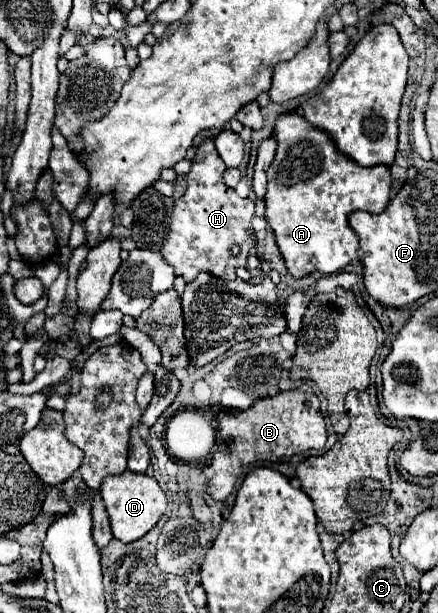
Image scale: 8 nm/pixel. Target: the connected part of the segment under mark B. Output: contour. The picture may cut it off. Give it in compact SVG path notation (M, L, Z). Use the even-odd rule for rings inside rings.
M307 383L291 391L279 391L273 397L257 399L245 411L221 413L215 419L215 429L219 437L217 449L211 459L215 477L207 487L207 493L215 501L225 501L231 495L237 479L243 475L247 465L255 461L279 461L285 455L289 459L301 451L321 449L327 441L327 425L319 409L319 399Z

